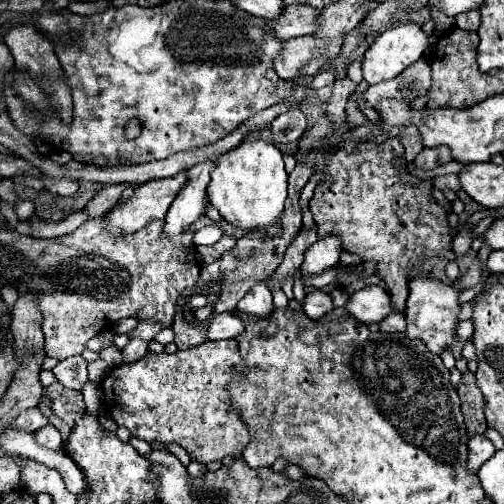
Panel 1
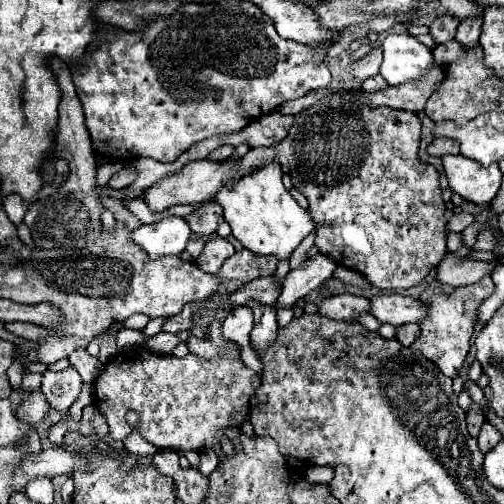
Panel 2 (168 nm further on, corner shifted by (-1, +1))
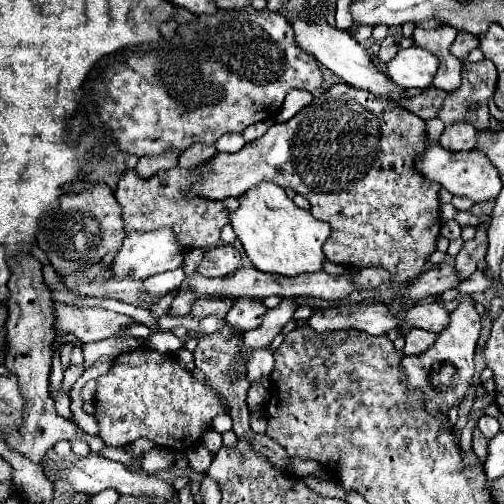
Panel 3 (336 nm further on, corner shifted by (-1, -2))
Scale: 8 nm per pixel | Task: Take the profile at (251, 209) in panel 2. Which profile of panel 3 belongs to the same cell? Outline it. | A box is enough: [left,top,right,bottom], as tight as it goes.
[230,183,330,277]

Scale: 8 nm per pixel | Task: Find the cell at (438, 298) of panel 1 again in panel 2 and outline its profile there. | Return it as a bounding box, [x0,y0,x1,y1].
[412,276,494,378]

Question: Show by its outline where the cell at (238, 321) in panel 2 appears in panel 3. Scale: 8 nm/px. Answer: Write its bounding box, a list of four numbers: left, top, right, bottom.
[226,297,266,333]

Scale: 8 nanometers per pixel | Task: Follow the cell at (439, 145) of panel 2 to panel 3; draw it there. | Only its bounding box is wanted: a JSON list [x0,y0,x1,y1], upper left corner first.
[438,121,476,153]

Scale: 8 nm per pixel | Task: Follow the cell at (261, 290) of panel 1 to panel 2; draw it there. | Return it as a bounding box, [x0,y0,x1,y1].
[248,304,276,350]

